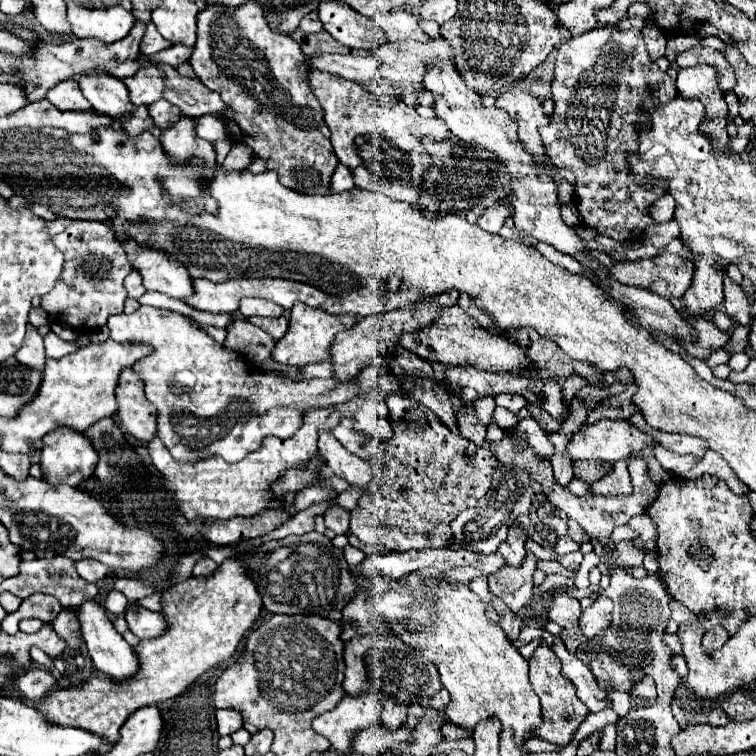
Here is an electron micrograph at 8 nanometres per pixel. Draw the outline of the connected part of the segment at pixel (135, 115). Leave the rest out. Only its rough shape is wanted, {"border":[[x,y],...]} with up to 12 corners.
{"border":[[104,71],[76,81],[94,111],[110,115],[130,137],[156,127],[122,81]]}

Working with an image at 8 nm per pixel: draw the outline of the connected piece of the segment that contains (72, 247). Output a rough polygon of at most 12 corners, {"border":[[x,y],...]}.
{"border":[[44,221],[66,265],[42,309],[76,331],[124,309],[132,263],[100,221]]}

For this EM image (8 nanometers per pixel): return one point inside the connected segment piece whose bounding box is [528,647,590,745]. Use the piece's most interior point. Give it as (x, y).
(562, 712)

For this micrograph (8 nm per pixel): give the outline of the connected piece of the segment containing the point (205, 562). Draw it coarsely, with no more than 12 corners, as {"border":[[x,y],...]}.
{"border":[[202,559],[194,565],[194,577],[210,575],[216,563]]}

